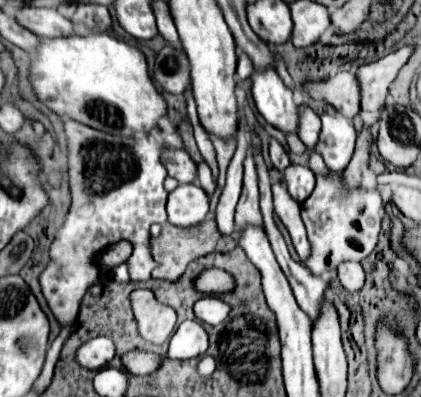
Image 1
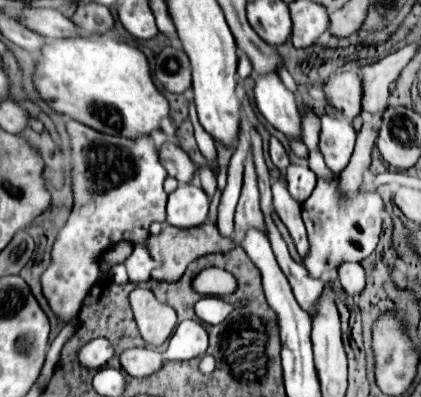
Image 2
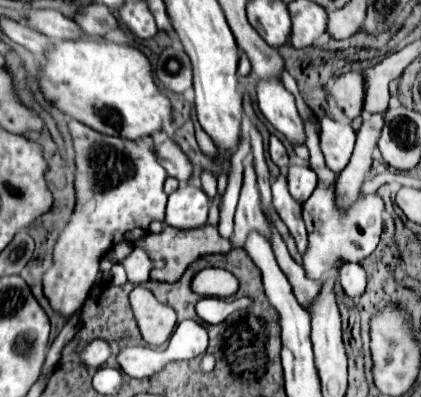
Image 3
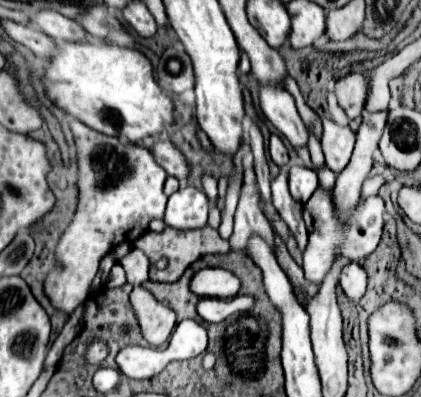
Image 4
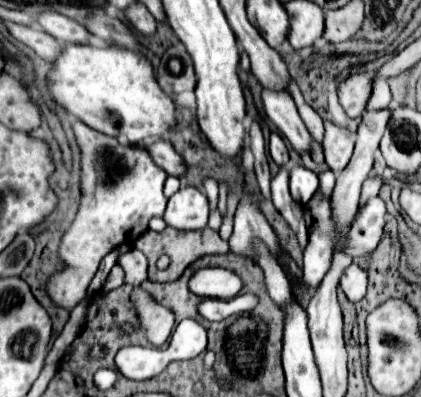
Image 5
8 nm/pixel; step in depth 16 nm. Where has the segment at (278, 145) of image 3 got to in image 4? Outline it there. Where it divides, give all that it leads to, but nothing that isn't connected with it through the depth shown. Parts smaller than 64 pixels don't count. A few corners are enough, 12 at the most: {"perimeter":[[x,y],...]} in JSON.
{"perimeter":[[276,134],[270,136],[270,156],[278,168],[288,166],[288,150]]}

